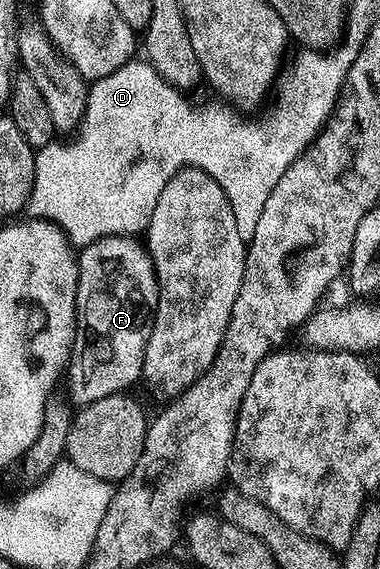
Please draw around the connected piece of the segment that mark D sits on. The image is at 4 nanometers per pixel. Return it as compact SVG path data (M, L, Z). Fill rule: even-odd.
M356 47L337 49L330 52L300 49L300 54L282 67L273 94L275 103L260 118L246 118L246 113L223 100L190 102L184 91L165 81L147 60L126 62L117 68L117 72L109 72L109 76L90 83L85 116L79 123L79 129L68 137L71 138L68 142L56 140L38 147L33 192L25 207L26 213L31 213L28 215L32 219L42 220L62 230L75 248L109 236L139 236L151 222L153 208L157 208L161 192L165 192L174 178L190 168L208 174L223 189L233 208L233 220L237 220L237 232L241 232L245 240L250 240L257 228L257 219L265 208L265 200L269 200L269 194L277 188L281 176L285 176L307 153L335 113L347 70L357 53Z

